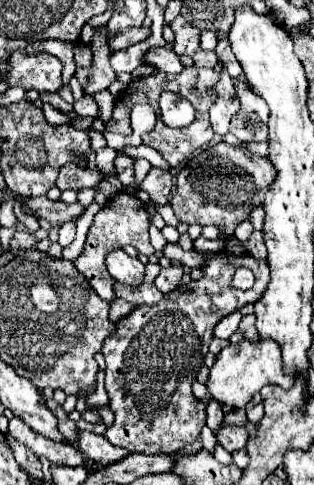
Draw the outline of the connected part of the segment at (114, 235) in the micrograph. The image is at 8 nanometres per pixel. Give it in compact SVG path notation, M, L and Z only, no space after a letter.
M120 192L116 194L94 218L94 224L88 232L88 238L86 238L86 244L84 244L84 252L82 256L78 256L74 260L76 264L76 270L80 270L80 274L86 276L86 280L90 282L90 286L96 290L96 294L100 298L104 298L106 302L112 302L112 298L116 298L114 294L114 278L108 276L108 270L104 266L104 258L108 252L116 250L116 248L122 248L126 244L132 244L140 254L154 254L154 248L150 244L150 236L148 236L148 226L150 226L150 218L148 218L148 212L146 212L146 206L132 194L126 194L126 192Z

